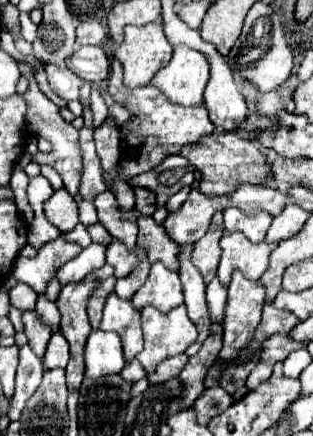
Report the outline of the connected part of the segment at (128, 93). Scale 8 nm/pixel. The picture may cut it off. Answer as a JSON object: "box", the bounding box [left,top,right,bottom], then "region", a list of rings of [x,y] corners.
{"box":[108,61,215,179],"region":[[[112,61],[110,77],[108,77],[108,93],[114,101],[122,103],[130,113],[132,121],[128,121],[120,129],[122,141],[122,159],[120,159],[120,175],[122,179],[130,179],[142,171],[156,167],[168,155],[178,155],[184,145],[196,143],[200,137],[213,132],[215,126],[209,119],[206,105],[184,107],[166,101],[166,95],[160,93],[154,85],[144,85],[136,89],[128,89],[122,83],[122,65],[120,61]]]}

